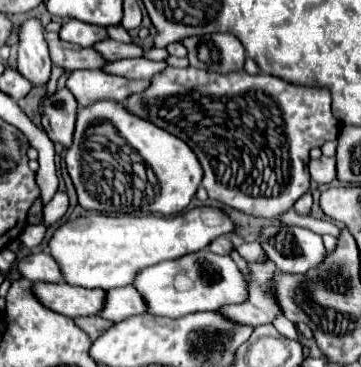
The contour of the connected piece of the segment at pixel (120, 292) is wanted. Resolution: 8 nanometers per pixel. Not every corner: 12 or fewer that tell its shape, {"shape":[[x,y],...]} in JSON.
{"shape":[[133,286],[107,290],[105,310],[113,322],[147,312]]}

